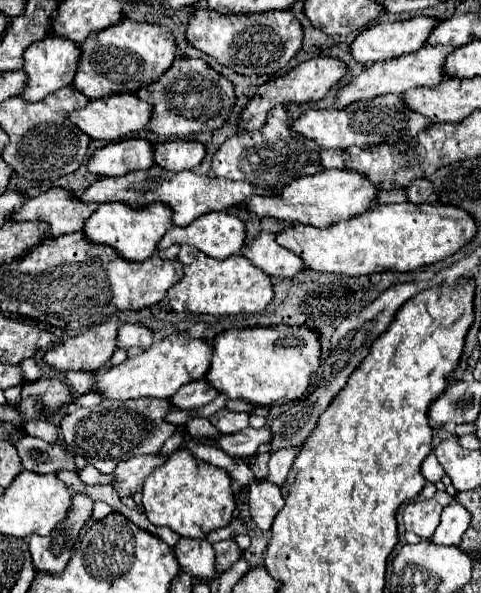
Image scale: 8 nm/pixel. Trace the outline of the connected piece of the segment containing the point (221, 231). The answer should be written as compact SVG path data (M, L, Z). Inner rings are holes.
M209 212L189 226L169 228L157 248L163 250L171 244L191 244L207 256L223 260L231 254L239 254L245 246L245 224L233 214Z

